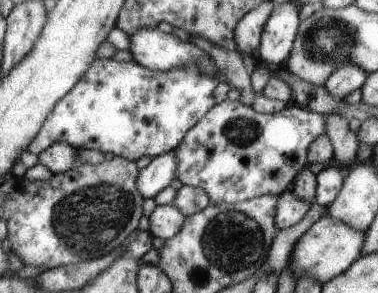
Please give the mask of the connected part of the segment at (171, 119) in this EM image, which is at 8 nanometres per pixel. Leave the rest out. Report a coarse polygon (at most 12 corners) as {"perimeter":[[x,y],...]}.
{"perimeter":[[96,58],[27,151],[135,162],[178,147],[216,104],[196,64]]}

